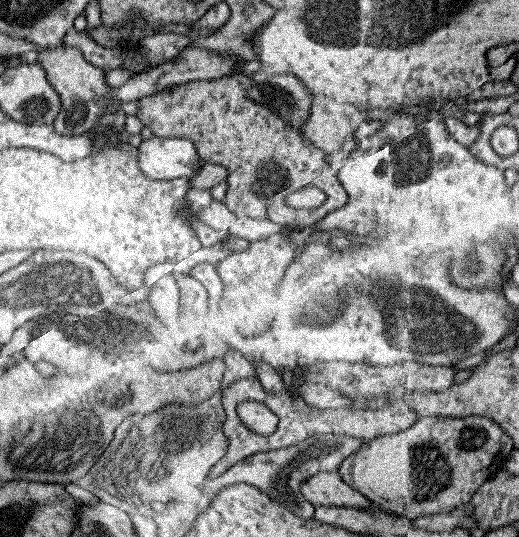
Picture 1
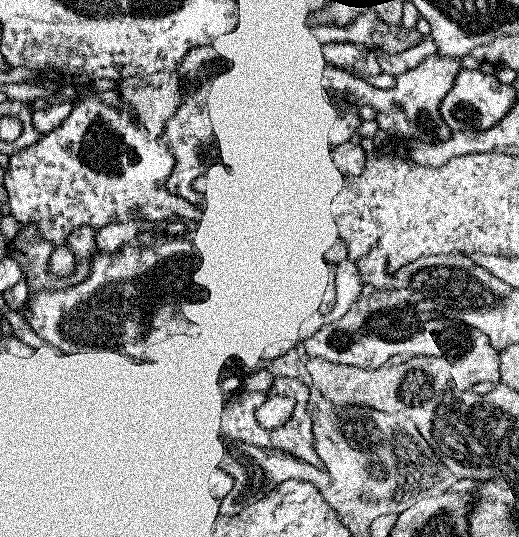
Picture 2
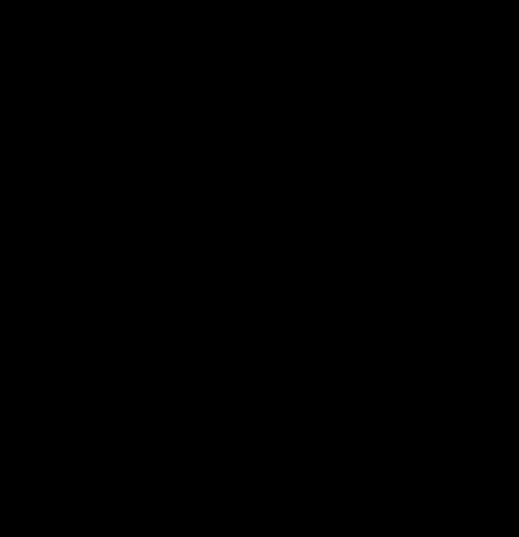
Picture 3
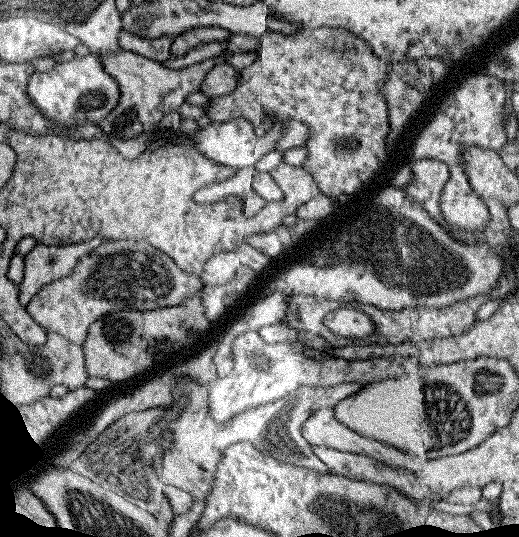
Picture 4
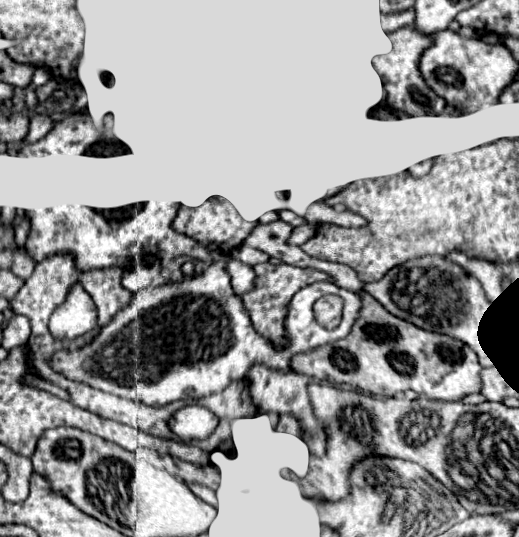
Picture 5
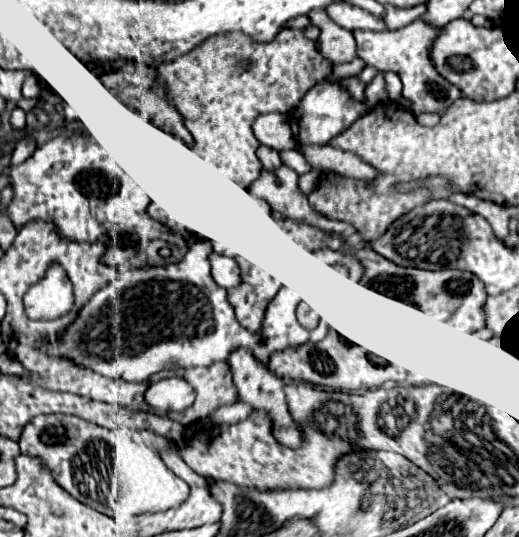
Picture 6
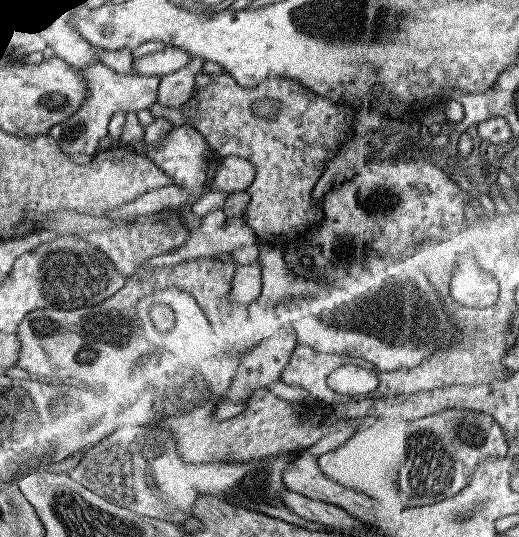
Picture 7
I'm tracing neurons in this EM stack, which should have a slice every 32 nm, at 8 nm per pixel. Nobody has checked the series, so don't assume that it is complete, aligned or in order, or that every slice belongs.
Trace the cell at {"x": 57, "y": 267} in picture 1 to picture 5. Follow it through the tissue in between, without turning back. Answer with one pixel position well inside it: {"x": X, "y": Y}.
{"x": 437, "y": 296}

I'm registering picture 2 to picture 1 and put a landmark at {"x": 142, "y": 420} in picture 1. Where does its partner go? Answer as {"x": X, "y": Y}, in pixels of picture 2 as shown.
{"x": 390, "y": 415}

